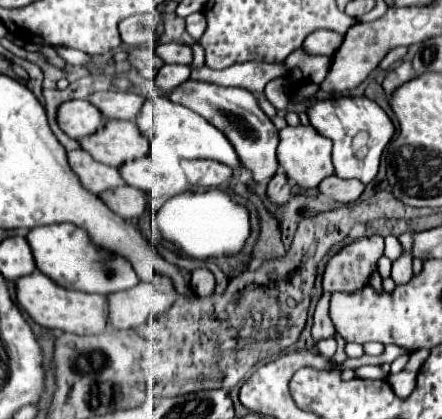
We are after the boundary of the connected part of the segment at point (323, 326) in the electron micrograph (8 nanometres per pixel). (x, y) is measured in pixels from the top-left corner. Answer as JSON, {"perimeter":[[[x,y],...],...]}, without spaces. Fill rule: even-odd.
{"perimeter":[[[324,293],[316,305],[314,325],[312,325],[312,339],[316,343],[322,339],[334,339],[334,335],[336,335],[336,329],[328,317],[328,301],[330,301],[330,293]]]}

